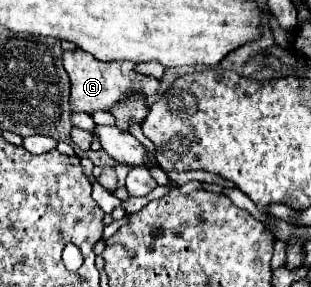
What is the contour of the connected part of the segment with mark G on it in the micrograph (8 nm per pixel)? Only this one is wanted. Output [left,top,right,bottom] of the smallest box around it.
[62,51,160,113]

